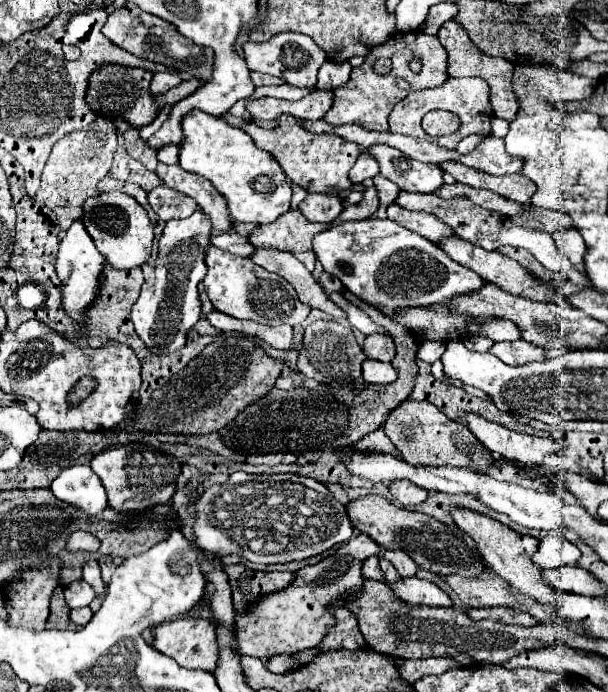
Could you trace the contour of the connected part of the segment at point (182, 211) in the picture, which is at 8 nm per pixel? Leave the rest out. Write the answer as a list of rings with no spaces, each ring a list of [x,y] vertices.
[[[165,184],[153,188],[147,194],[147,200],[151,204],[151,208],[155,210],[155,214],[161,220],[173,220],[173,218],[185,218],[189,214],[193,214],[197,210],[197,202]]]

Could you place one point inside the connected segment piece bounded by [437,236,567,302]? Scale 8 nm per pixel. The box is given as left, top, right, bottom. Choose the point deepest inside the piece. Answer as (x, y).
(494, 267)

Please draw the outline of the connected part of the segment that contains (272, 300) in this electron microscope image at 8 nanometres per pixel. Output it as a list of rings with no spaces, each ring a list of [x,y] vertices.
[[[213,246],[207,250],[205,262],[209,266],[209,272],[203,278],[203,286],[217,310],[241,320],[255,320],[271,326],[279,326],[279,324],[295,326],[307,318],[311,308],[297,298],[297,292],[285,278],[249,262],[243,256],[235,256],[231,252]]]

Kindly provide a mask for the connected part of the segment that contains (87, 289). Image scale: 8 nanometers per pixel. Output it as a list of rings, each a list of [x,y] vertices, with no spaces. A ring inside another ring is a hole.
[[[81,220],[73,222],[69,230],[65,232],[61,244],[59,244],[59,254],[57,254],[57,276],[61,280],[61,292],[63,292],[63,308],[69,312],[71,318],[83,320],[83,310],[95,300],[97,288],[99,288],[99,274],[105,264],[105,258],[95,250],[93,238],[87,234],[85,226]]]

